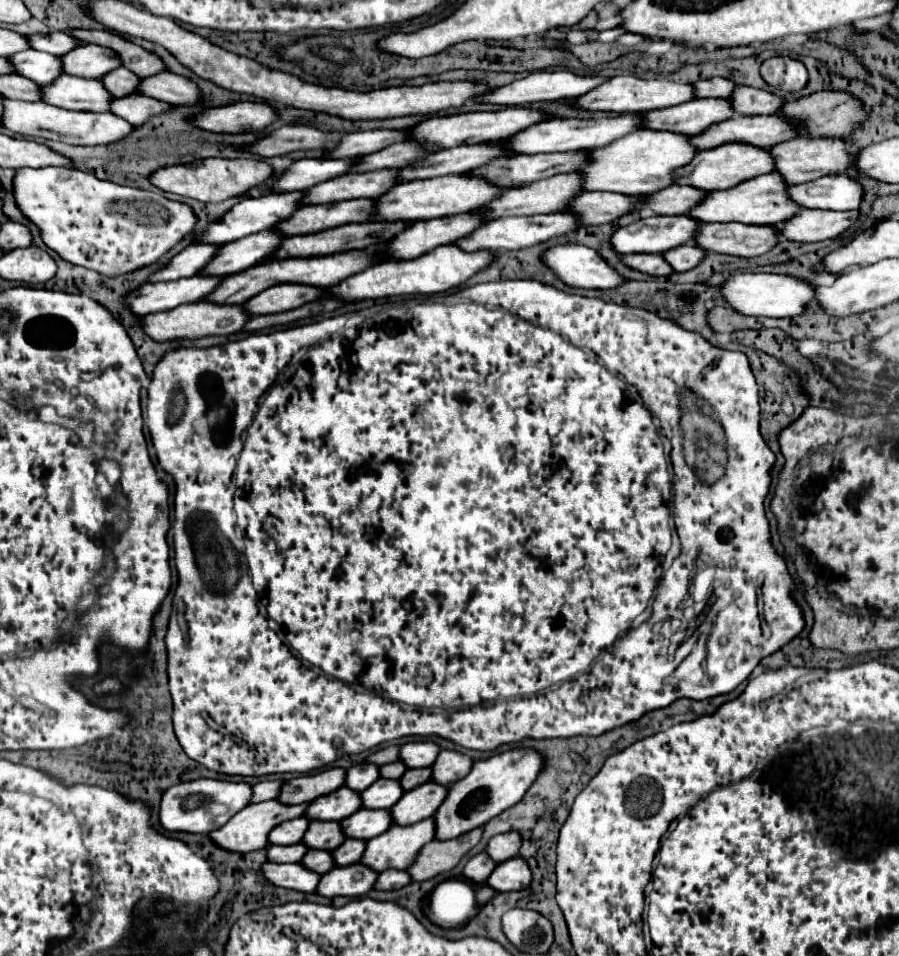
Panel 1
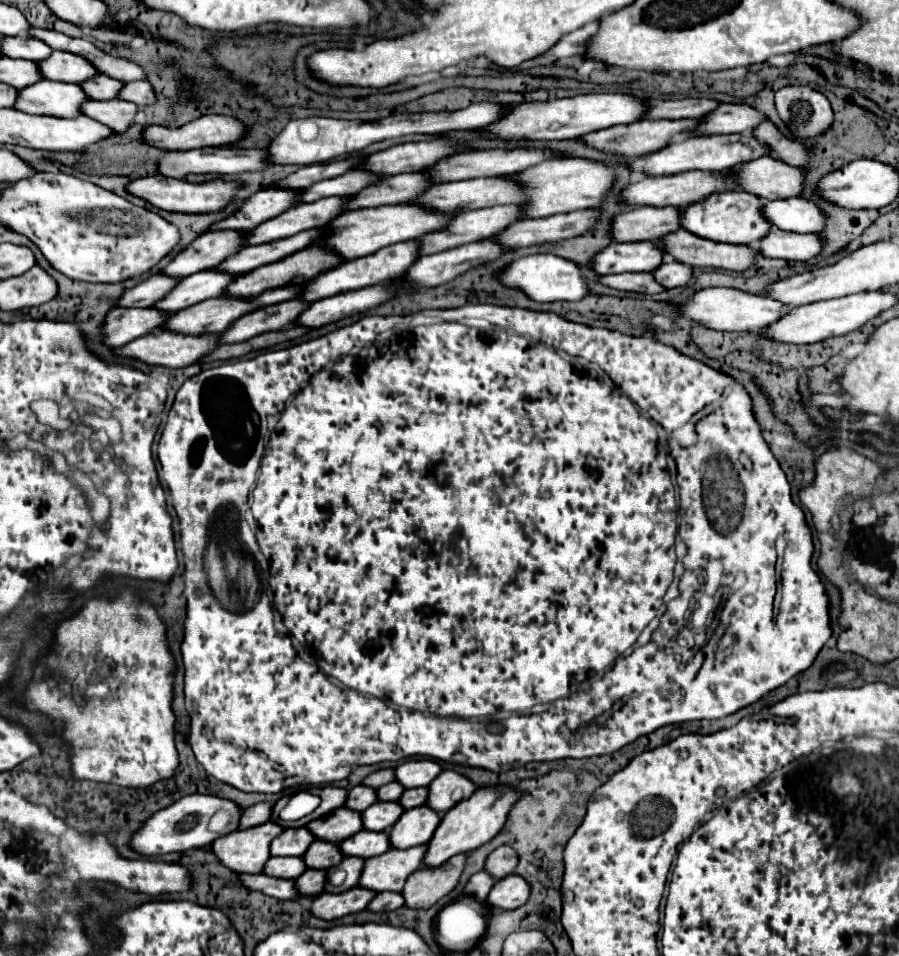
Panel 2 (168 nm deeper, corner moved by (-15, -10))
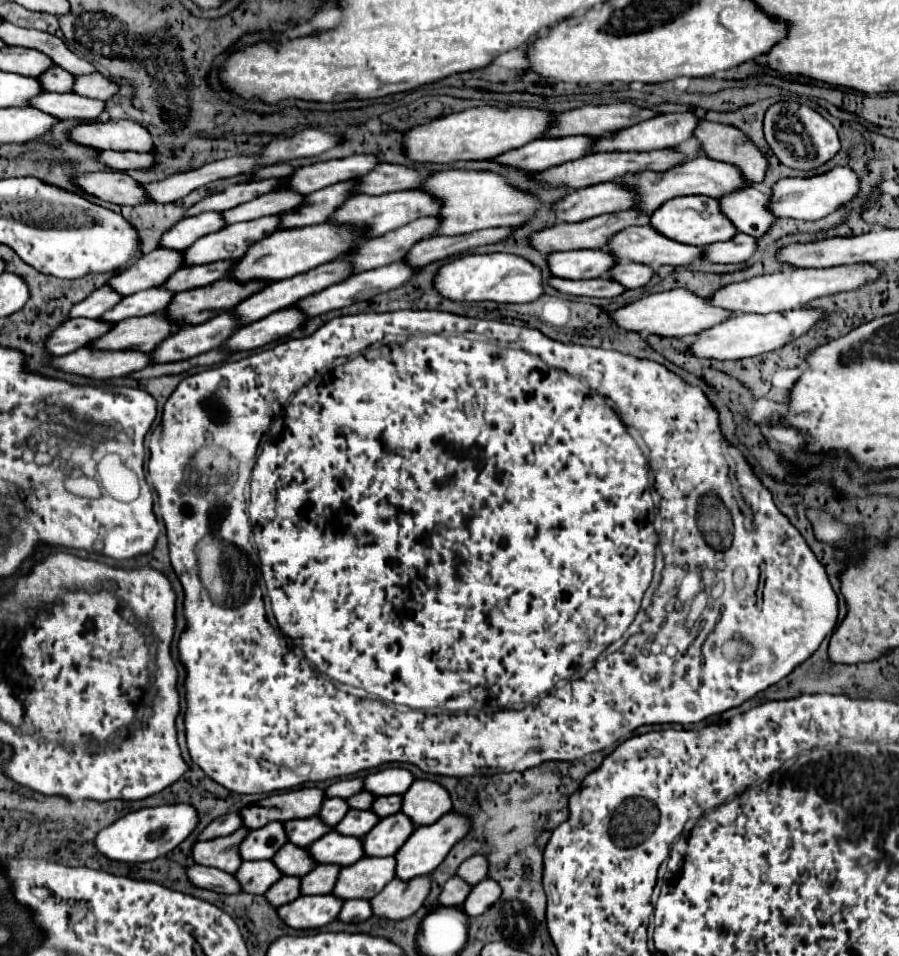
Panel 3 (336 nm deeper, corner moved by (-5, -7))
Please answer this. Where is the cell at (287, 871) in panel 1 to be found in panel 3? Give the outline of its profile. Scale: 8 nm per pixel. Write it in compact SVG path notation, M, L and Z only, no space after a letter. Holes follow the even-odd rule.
M192 864L186 868L188 882L192 882L198 888L206 888L218 894L236 894L240 892L240 884L232 874L226 874L218 868L208 868L200 864Z

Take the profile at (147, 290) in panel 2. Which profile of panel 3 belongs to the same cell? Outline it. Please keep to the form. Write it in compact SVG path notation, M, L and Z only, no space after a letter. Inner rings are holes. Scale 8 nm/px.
M102 286L90 294L90 298L84 298L78 302L78 306L72 306L68 318L100 318L106 310L116 306L122 300L120 294L116 294L112 288Z

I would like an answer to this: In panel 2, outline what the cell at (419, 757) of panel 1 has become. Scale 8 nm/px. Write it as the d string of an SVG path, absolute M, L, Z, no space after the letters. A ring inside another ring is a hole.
M412 759L396 767L396 781L406 789L428 787L440 775L440 771L440 765L432 759Z

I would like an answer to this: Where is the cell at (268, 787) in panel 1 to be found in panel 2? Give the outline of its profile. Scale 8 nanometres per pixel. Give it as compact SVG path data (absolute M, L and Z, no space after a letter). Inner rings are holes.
M256 803L248 809L244 809L242 813L242 819L240 819L240 829L246 829L246 827L254 827L254 825L262 825L266 821L270 821L272 817L272 803Z

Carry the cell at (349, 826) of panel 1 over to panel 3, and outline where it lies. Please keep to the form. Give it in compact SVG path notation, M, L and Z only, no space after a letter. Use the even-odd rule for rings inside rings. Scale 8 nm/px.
M328 832L320 840L308 846L310 854L314 854L314 862L318 864L338 864L350 866L364 856L362 842L354 836L342 836L338 832Z

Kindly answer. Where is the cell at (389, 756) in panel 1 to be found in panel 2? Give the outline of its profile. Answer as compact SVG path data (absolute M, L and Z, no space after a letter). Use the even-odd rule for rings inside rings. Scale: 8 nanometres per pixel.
M378 769L378 771L370 773L362 783L368 785L368 787L378 789L378 787L382 787L382 785L386 785L386 783L390 783L390 781L394 781L394 779L396 779L396 777L394 777L394 769Z

